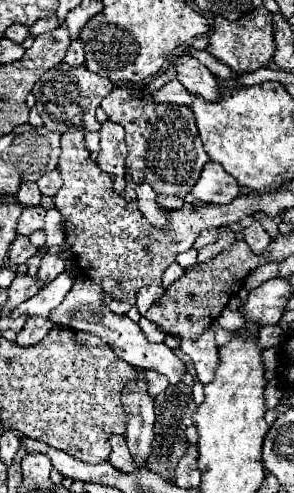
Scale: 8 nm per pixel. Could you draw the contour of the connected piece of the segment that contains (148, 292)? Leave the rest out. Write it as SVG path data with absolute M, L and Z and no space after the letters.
M149 286L149 288L143 288L139 294L137 294L137 308L141 312L141 316L149 310L149 306L157 300L157 296L163 294L163 286Z

